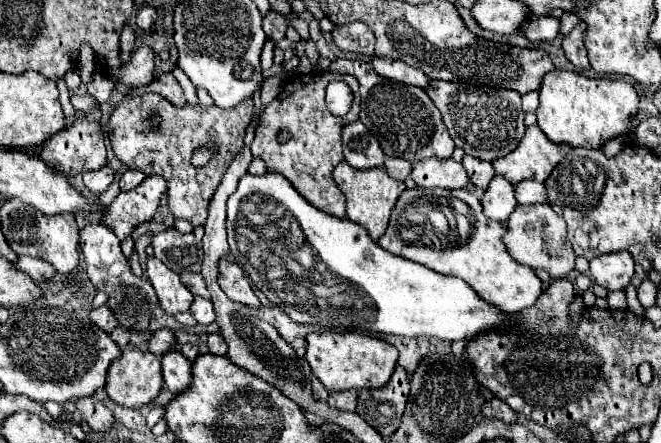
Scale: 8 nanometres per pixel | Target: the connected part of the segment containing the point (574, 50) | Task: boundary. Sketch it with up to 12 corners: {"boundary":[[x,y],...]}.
{"boundary":[[585,23],[565,39],[565,57],[579,69],[589,69],[583,45]]}

